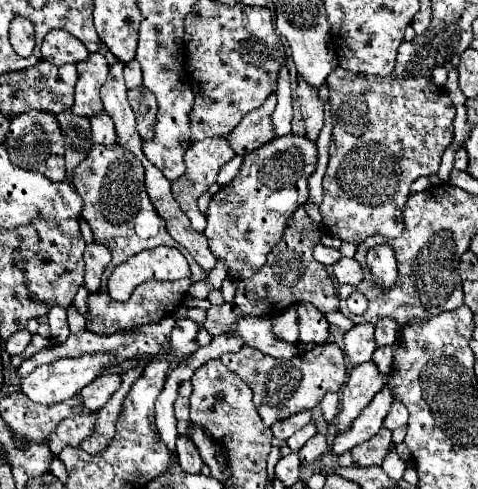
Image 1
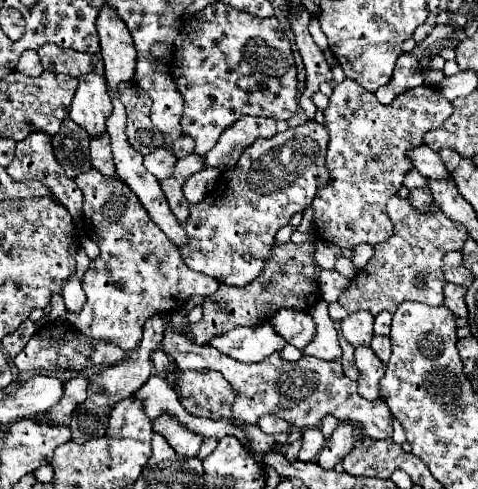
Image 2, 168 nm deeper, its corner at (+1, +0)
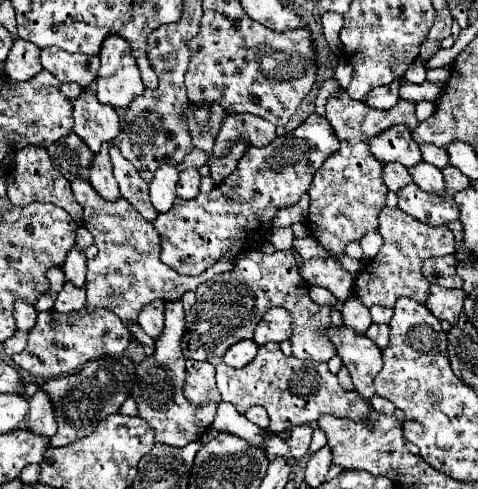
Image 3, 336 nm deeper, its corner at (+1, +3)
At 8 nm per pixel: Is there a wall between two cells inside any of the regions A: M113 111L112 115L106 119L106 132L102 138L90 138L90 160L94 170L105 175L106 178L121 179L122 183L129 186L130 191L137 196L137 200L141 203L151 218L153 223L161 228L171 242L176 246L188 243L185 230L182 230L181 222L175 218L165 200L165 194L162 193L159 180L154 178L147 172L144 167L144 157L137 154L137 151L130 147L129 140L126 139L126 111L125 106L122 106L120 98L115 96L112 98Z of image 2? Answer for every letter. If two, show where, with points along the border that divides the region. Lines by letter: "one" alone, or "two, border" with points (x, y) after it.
A: two, border (106, 131), (109, 137), (109, 150), (112, 154), (116, 175)

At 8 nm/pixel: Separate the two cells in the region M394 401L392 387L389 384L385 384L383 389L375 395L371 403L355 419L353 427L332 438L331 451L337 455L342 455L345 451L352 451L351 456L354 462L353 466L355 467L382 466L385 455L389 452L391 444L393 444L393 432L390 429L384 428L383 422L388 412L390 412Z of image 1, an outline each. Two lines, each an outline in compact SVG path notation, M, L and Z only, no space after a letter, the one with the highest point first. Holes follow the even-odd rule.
M385 384L383 389L375 395L371 403L355 419L353 427L332 438L331 451L342 455L345 451L351 451L359 443L371 439L383 427L384 419L390 412L394 401L392 387Z
M381 427L378 433L371 439L359 443L351 450L353 466L371 467L374 465L382 466L383 460L389 447L393 444L393 432L390 429Z

